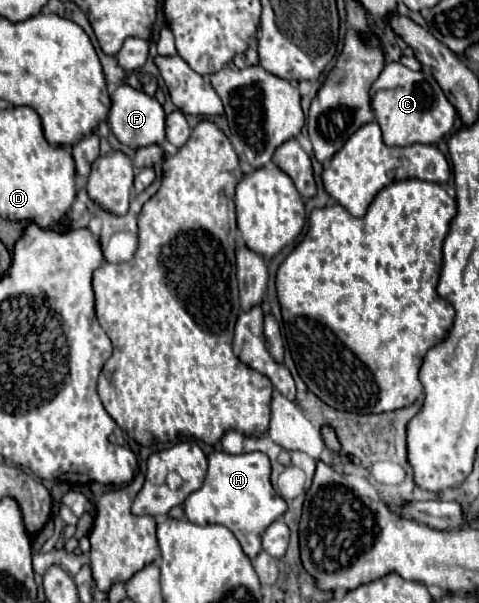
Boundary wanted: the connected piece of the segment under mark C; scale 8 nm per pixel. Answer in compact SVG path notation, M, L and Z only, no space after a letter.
M387 63L383 67L379 79L371 87L371 107L383 131L383 141L399 147L415 143L435 145L451 131L457 115L437 81L433 81L433 75L425 71L411 71L401 63Z

